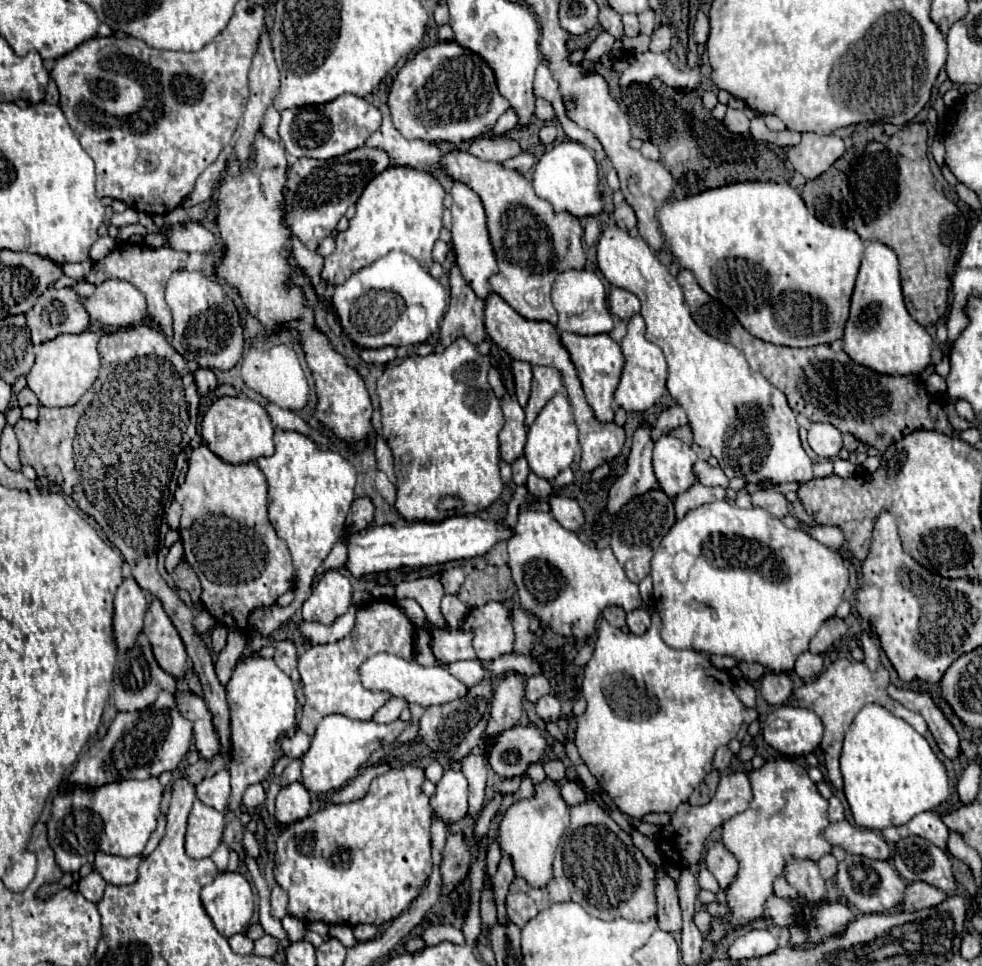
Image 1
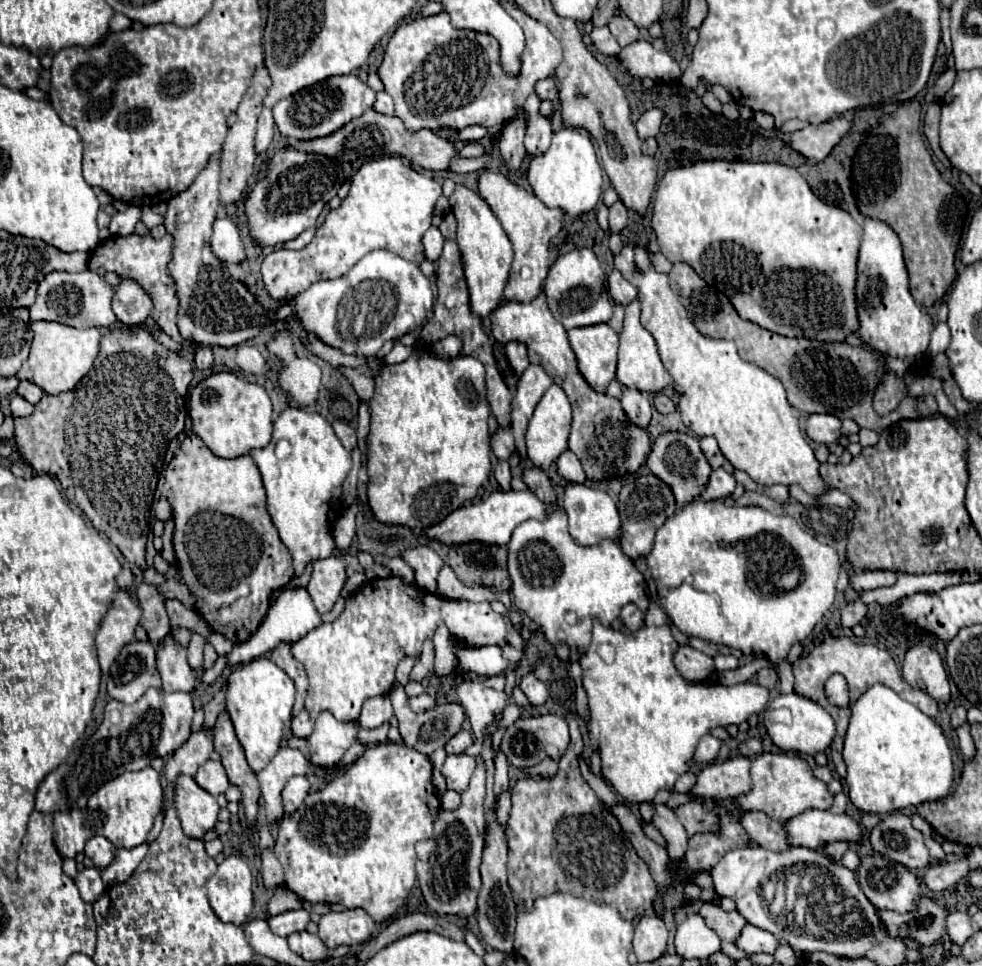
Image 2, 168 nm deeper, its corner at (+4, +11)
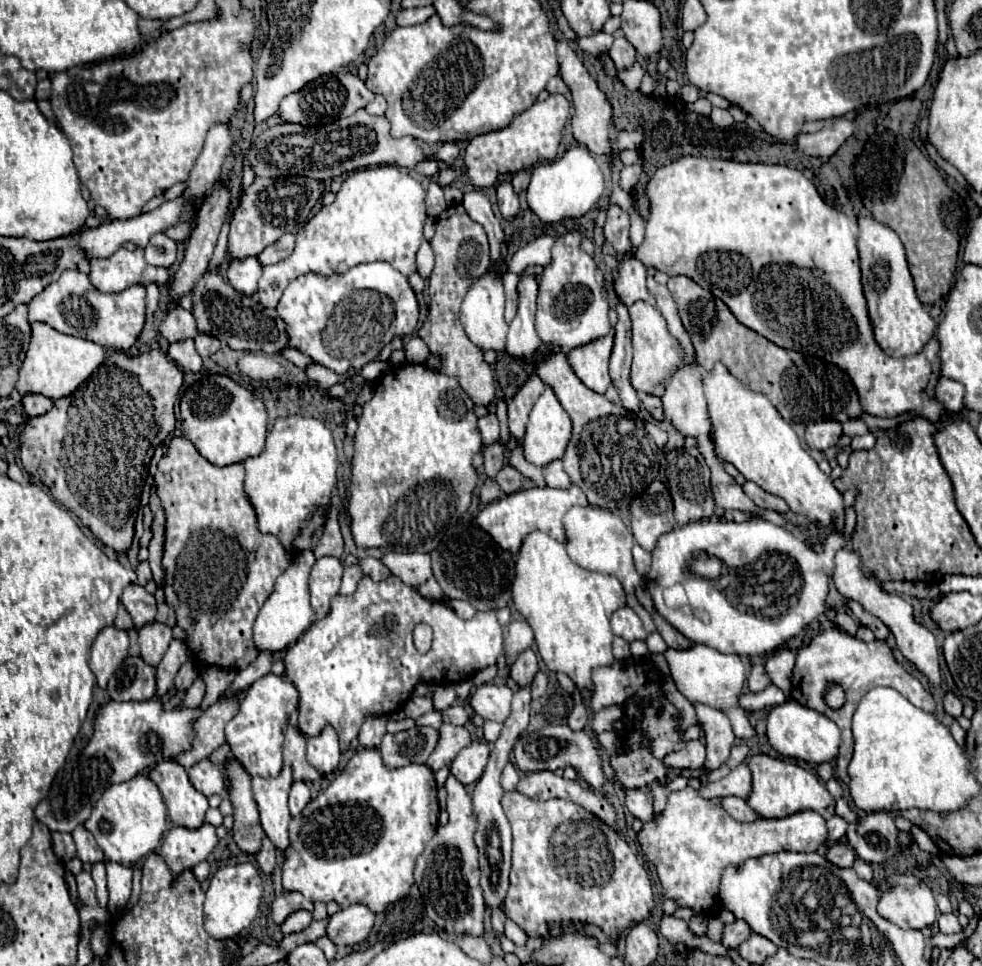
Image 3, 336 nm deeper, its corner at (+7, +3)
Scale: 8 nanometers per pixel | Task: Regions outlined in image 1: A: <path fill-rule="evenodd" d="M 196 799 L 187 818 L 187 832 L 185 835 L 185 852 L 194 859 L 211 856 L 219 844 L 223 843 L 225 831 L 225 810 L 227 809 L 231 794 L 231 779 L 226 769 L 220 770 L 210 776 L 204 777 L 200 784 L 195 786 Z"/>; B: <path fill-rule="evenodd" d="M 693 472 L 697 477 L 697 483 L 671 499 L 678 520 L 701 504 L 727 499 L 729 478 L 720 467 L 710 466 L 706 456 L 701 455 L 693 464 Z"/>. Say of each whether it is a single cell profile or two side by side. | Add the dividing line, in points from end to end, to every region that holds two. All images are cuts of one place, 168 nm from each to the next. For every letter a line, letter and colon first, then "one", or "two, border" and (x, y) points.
A: two, border (196, 798), (210, 805), (224, 813)
B: two, border (697, 483), (708, 486), (721, 486), (725, 489)

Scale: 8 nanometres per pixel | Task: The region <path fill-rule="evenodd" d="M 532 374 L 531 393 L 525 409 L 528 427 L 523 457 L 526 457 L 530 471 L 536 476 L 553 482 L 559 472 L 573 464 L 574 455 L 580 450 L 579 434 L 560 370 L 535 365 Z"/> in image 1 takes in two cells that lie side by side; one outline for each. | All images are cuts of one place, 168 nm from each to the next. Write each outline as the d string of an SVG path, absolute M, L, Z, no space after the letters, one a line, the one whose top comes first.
M535 365L532 367L532 386L525 409L526 425L532 425L543 406L557 392L564 391L560 370L550 366Z
M557 392L543 406L532 425L527 427L527 439L523 457L526 457L530 471L536 476L553 482L559 472L573 464L574 455L578 450L580 450L579 434L574 421L571 403L566 392Z

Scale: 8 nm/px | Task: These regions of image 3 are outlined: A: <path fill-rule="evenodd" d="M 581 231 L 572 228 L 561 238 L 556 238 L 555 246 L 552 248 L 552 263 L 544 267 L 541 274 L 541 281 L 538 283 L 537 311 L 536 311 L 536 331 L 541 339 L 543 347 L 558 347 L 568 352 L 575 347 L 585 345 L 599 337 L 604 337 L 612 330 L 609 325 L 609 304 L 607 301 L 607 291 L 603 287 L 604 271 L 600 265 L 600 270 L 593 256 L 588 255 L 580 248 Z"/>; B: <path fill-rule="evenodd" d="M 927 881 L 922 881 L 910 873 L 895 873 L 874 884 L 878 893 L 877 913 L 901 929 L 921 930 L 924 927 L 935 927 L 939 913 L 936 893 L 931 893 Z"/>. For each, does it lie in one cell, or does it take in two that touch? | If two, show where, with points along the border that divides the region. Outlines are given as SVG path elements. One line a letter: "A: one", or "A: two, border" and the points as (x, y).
A: one
B: one

